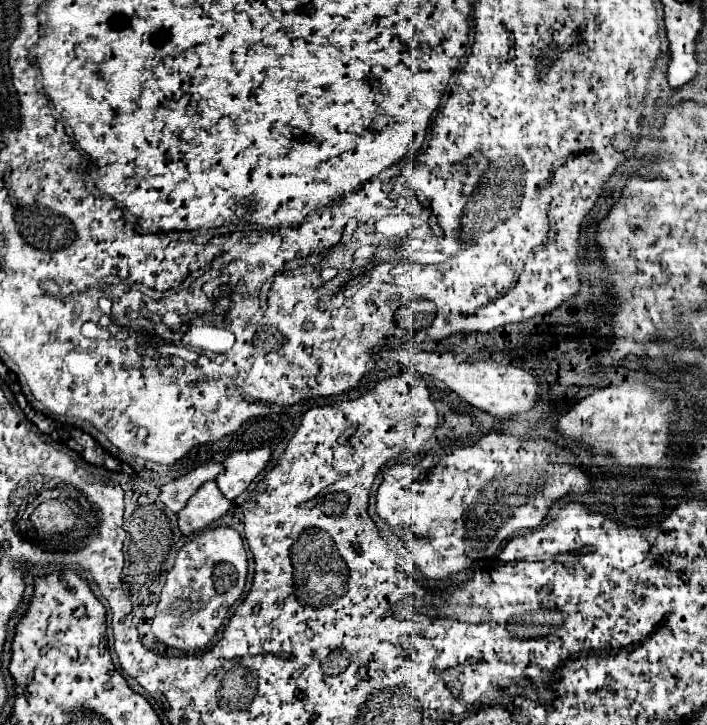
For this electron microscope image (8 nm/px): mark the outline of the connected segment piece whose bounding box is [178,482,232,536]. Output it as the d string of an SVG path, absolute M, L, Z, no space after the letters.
M206 482L202 488L190 498L184 510L178 512L178 526L184 536L206 530L212 522L224 518L230 510L230 502L218 492L216 482Z

